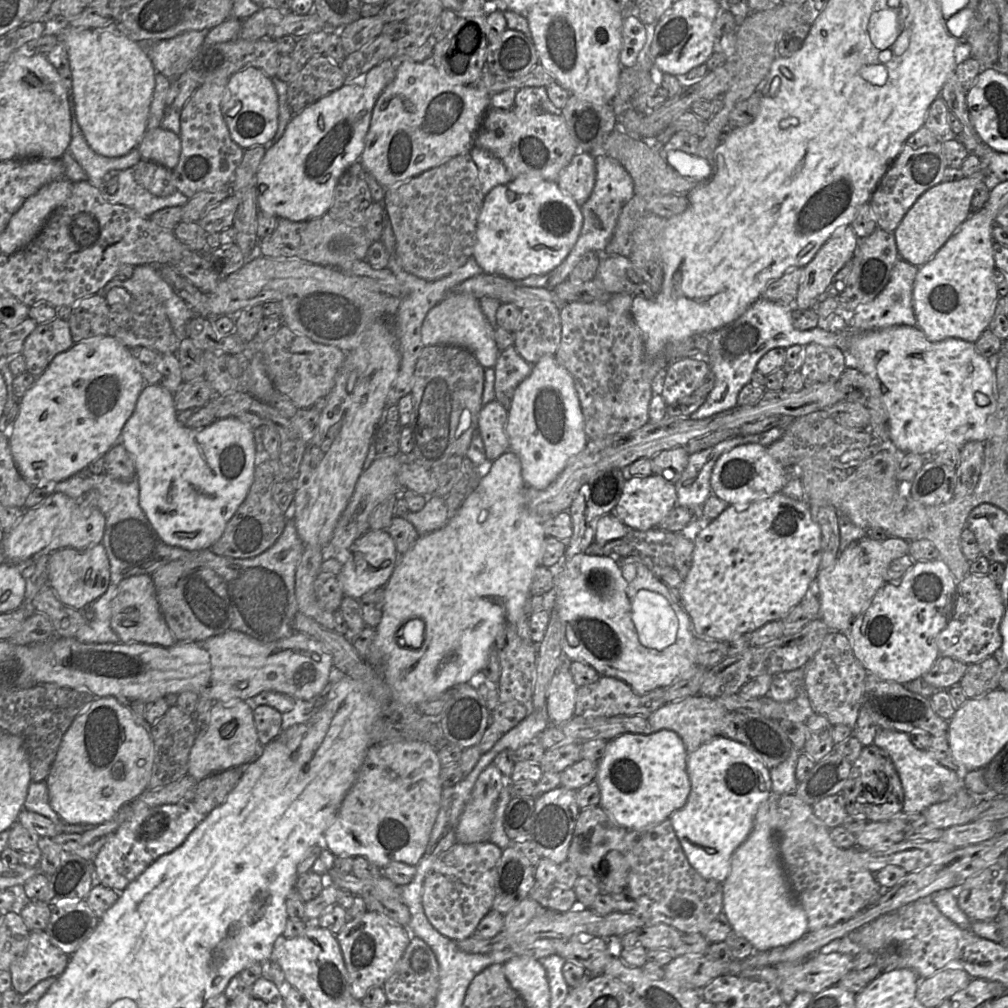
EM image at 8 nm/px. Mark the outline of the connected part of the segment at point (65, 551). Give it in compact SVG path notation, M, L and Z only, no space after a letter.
M101 543L86 549L61 548L49 555L48 585L62 603L76 610L98 599L107 590L109 580L109 560Z

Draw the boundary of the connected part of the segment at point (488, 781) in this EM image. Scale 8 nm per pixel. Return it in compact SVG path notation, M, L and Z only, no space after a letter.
M494 763L482 771L456 826L456 842L472 844L489 841L503 777Z

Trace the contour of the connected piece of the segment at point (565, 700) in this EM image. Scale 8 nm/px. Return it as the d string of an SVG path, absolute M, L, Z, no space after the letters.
M557 671L547 690L546 712L551 724L560 724L574 716L578 686L570 671Z

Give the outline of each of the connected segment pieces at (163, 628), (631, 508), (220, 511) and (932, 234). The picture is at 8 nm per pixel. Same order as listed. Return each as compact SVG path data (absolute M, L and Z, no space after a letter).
M149 574L130 576L119 583L111 601L110 625L121 643L144 643L170 647L177 642L160 611L156 589Z
M629 476L614 513L630 529L655 528L677 505L675 484L662 476Z
M160 383L146 385L121 431L120 443L135 464L139 505L162 541L189 551L209 549L221 537L252 485L255 471L253 429L235 417L215 419L202 429L182 425L176 419L173 398L174 395Z
M983 169L972 176L956 181L942 181L924 192L903 217L894 231L901 259L920 267L948 241L972 214L971 202L977 186L984 182L987 171Z

